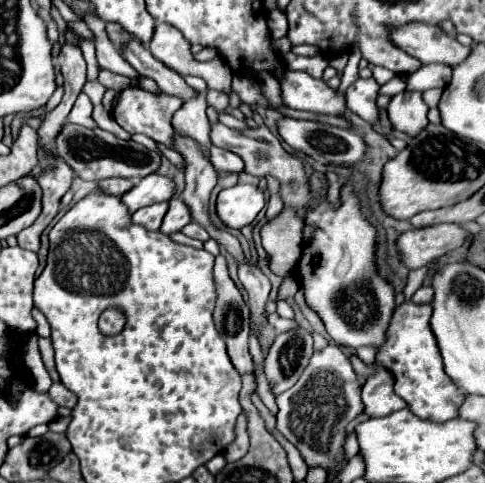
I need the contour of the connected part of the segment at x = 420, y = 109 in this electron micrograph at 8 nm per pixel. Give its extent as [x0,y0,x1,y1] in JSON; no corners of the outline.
[387,90,429,136]

